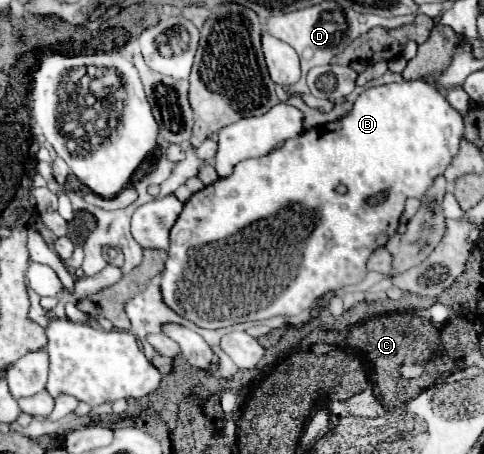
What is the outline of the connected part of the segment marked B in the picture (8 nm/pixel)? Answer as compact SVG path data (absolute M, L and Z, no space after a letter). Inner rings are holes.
M420 78L420 80L408 80L408 82L398 82L398 84L384 84L384 86L374 86L366 88L358 100L354 102L354 108L340 120L334 120L324 126L316 126L312 130L306 130L302 136L286 140L280 148L272 150L270 154L262 158L252 158L240 162L232 176L220 178L214 184L206 186L204 190L196 192L184 206L180 218L176 220L172 232L170 232L170 250L168 250L168 262L162 272L162 296L164 302L176 310L180 316L192 320L200 328L224 328L232 326L238 322L254 322L254 320L266 320L272 316L296 316L308 308L312 308L312 302L322 298L326 292L334 292L346 286L354 286L364 280L366 276L366 262L370 254L388 242L392 234L396 234L398 220L404 212L404 202L408 198L422 198L424 192L432 186L436 176L442 176L450 160L458 154L458 144L464 138L464 120L458 110L450 106L446 100L446 94L430 80L430 78ZM346 184L348 192L346 194L336 194L336 186ZM298 210L308 216L308 224L292 218L292 212Z

